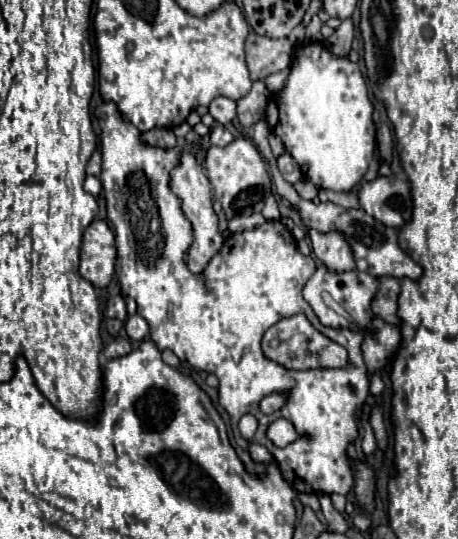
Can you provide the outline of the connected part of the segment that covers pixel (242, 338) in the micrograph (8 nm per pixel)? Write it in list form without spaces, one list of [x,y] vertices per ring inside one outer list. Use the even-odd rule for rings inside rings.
[[[103,102],[95,110],[101,126],[101,154],[103,154],[103,170],[101,184],[107,200],[107,218],[115,228],[117,252],[121,258],[119,266],[119,284],[121,294],[131,296],[137,302],[137,312],[147,320],[151,328],[151,340],[159,350],[173,350],[179,360],[189,362],[193,368],[205,370],[219,378],[219,404],[231,416],[231,428],[235,442],[247,450],[249,442],[239,434],[237,422],[241,414],[253,414],[259,420],[259,428],[255,434],[255,442],[263,444],[277,460],[279,470],[285,480],[297,490],[305,494],[326,493],[347,495],[355,478],[349,464],[347,448],[357,440],[357,422],[355,414],[365,404],[369,396],[369,376],[365,362],[361,360],[361,330],[333,330],[321,326],[309,304],[303,300],[302,290],[309,276],[313,274],[315,260],[311,256],[303,256],[297,250],[297,244],[283,222],[265,222],[259,228],[231,234],[217,256],[211,258],[203,276],[195,276],[189,272],[185,264],[185,252],[189,250],[189,242],[193,240],[193,226],[189,224],[185,212],[181,212],[181,200],[169,188],[169,172],[177,168],[177,160],[181,160],[181,152],[199,154],[197,144],[181,142],[175,148],[157,148],[149,146],[141,140],[139,130],[125,122],[117,112],[113,102]],[[301,312],[309,316],[309,322],[323,332],[333,342],[339,342],[349,352],[347,368],[323,368],[309,372],[289,372],[289,368],[281,368],[281,364],[273,364],[273,360],[265,360],[265,352],[261,352],[261,336],[265,328],[273,326],[277,320],[285,316],[295,316]],[[269,394],[285,394],[285,406],[271,414],[271,422],[277,418],[287,418],[295,430],[299,432],[299,440],[289,444],[287,448],[273,446],[271,440],[265,438],[269,416],[261,412],[259,402]]]

